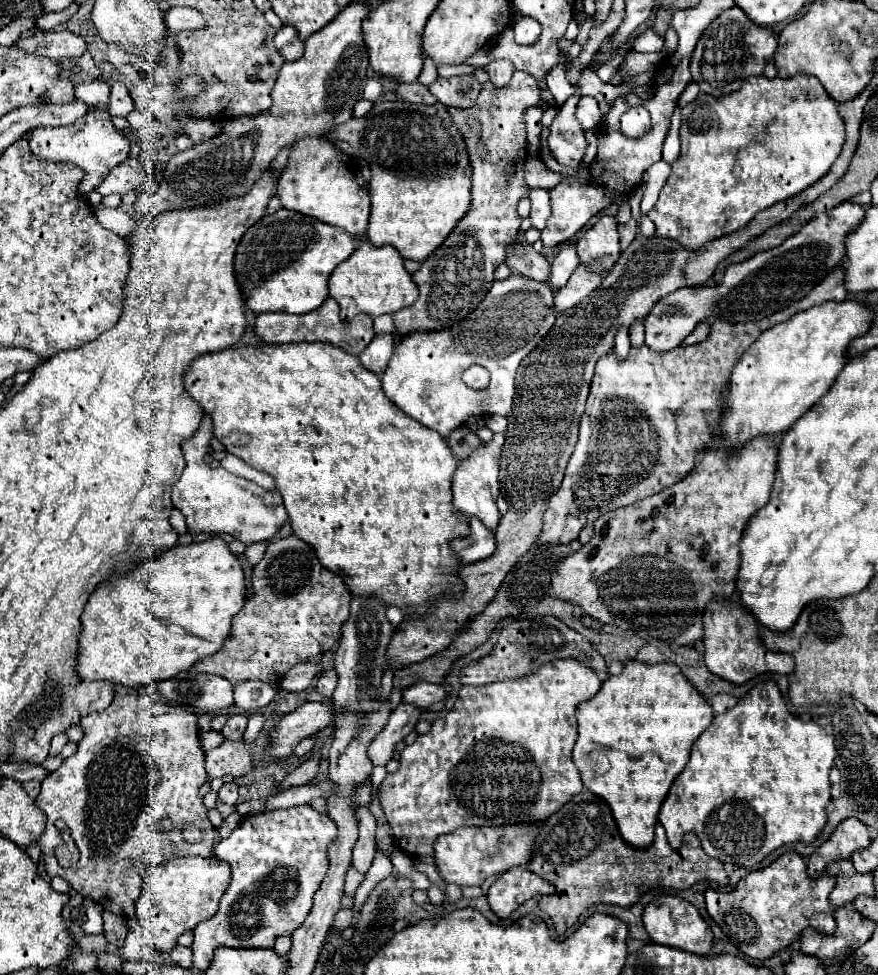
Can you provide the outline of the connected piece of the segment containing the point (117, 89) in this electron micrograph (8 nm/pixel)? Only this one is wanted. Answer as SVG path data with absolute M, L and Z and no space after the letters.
M108 80L108 84L110 84L112 92L110 92L110 102L106 106L106 112L110 114L110 118L128 116L134 110L134 104L132 104L132 98L128 96L126 86L120 82L114 82L114 80Z

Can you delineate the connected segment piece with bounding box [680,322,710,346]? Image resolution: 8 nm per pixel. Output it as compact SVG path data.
M702 322L694 328L694 332L690 336L686 336L686 340L682 340L680 346L694 346L694 344L698 344L698 342L702 342L708 336L708 332L710 332L710 323Z

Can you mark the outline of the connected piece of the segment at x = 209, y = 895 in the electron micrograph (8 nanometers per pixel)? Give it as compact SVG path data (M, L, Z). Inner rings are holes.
M176 858L176 860L160 864L160 866L146 868L142 872L142 880L144 880L142 894L136 900L136 916L138 916L138 924L142 926L144 934L148 936L146 942L160 952L172 952L176 948L178 936L182 932L194 930L200 922L214 916L222 894L230 886L230 878L232 878L230 866L222 864L222 860L214 860L214 858Z

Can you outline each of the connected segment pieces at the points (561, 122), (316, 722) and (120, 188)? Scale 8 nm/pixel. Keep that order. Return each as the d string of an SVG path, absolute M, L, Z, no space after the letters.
M574 92L564 102L564 106L558 110L558 116L550 126L550 136L548 136L548 144L554 158L566 168L578 168L582 164L584 150L586 150L584 130L580 128L574 116L578 100L580 100L580 94Z
M304 702L294 712L286 714L270 734L272 758L284 758L294 752L302 738L314 736L336 722L334 704L326 702Z
M132 158L124 160L122 164L118 164L118 166L114 166L110 170L110 174L98 186L98 192L102 196L106 196L106 194L120 194L122 196L128 190L138 188L146 180L146 178L138 178L140 170L142 168L140 168L140 164L138 164L136 158L134 160Z

